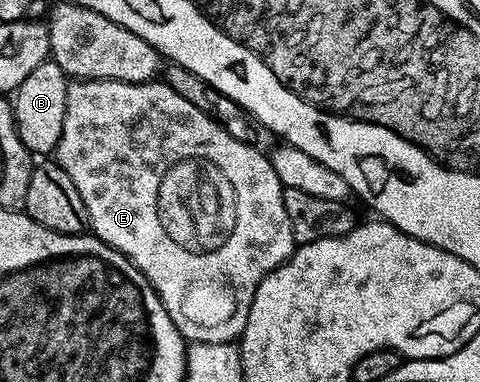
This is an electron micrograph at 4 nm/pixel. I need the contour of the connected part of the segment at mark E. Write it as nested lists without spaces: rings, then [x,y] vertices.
[[[78,79],[68,84],[66,117],[62,121],[62,137],[54,152],[55,162],[59,163],[66,177],[74,181],[74,189],[78,189],[82,205],[86,205],[91,234],[125,255],[144,274],[146,281],[158,293],[166,313],[170,313],[170,321],[174,321],[178,333],[188,343],[230,343],[239,340],[250,317],[250,305],[258,285],[270,272],[278,269],[278,265],[286,262],[298,246],[290,217],[286,217],[285,188],[278,181],[278,173],[274,173],[271,158],[267,154],[263,155],[258,148],[230,137],[222,125],[202,113],[202,109],[190,105],[190,101],[174,93],[174,89],[170,89],[170,85],[163,81],[127,83]]]

